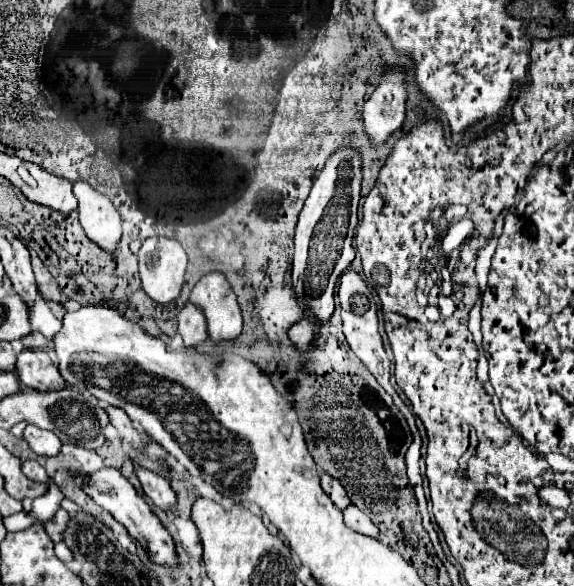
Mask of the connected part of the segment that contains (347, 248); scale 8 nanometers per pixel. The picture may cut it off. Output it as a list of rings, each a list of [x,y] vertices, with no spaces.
[[[340,145],[320,171],[296,225],[296,249],[292,261],[292,283],[298,299],[310,307],[318,319],[328,319],[334,311],[334,285],[354,261],[352,239],[358,225],[358,201],[362,185],[362,155],[350,145]]]

